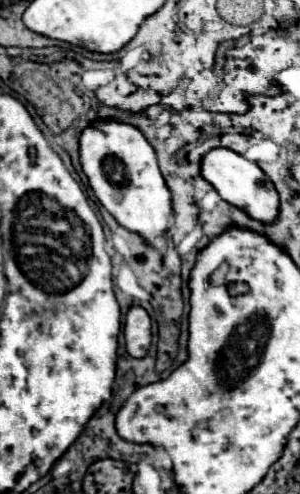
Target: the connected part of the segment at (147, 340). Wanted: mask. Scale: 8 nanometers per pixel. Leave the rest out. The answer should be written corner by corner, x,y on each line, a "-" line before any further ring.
131,307
123,329
127,353
131,357
145,357
151,345
151,319
143,307

